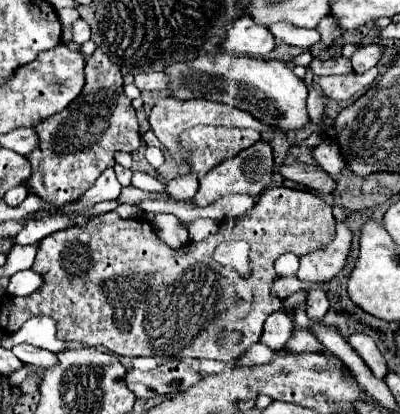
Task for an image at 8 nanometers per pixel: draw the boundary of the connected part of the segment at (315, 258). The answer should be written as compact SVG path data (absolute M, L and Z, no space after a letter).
M348 218L338 220L336 238L324 250L300 256L297 277L300 282L320 282L334 278L346 264L348 246L352 242L352 230L348 228Z

